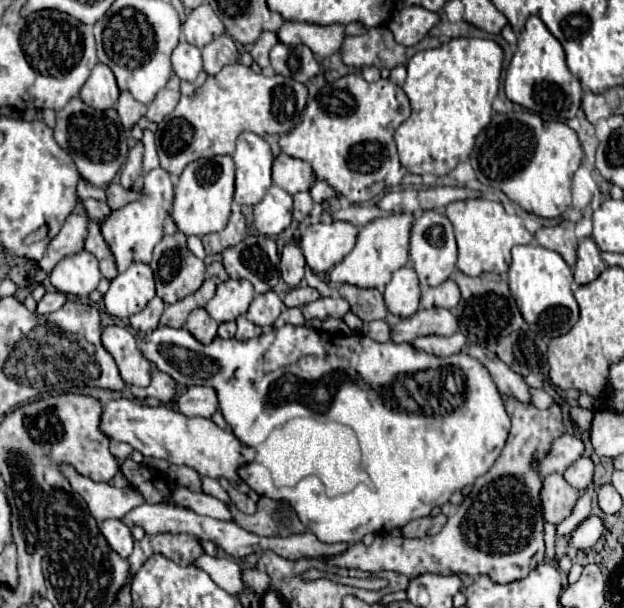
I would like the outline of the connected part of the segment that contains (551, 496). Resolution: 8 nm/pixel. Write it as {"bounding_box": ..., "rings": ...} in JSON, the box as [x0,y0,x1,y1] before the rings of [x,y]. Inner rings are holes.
{"bounding_box":[542,474,580,524],"rings":[[[550,474],[544,478],[542,486],[542,510],[544,520],[550,524],[560,524],[570,516],[580,492],[566,484],[562,474]]]}

